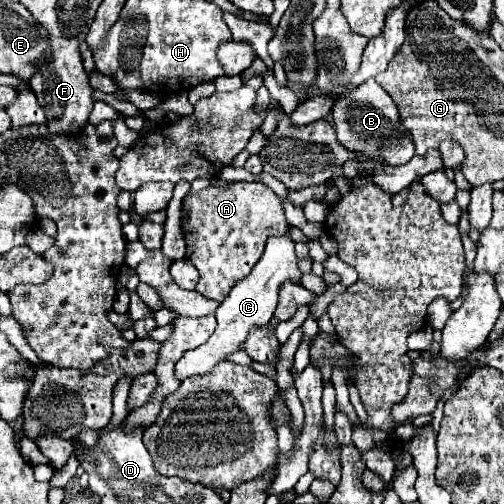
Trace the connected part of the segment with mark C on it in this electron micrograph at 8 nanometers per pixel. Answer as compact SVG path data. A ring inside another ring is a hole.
M289 228L283 236L279 236L279 238L271 236L267 240L265 252L263 252L261 260L253 266L251 274L247 278L243 278L241 282L237 282L237 286L233 286L229 296L217 308L217 312L215 312L215 318L217 318L215 332L209 336L209 340L205 344L201 344L193 350L187 350L179 358L179 362L175 364L175 378L179 382L183 382L189 376L209 374L219 362L227 360L229 354L239 352L241 344L247 340L249 332L253 328L265 326L273 318L273 312L275 312L277 302L279 302L279 290L287 280L291 280L295 284L301 284L301 272L297 268L297 256L295 256L295 242L291 240Z

